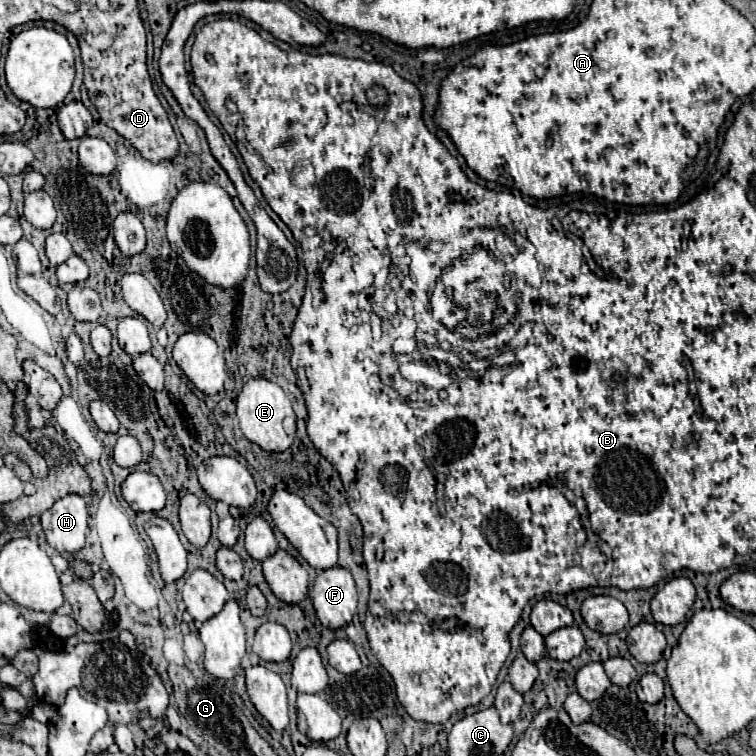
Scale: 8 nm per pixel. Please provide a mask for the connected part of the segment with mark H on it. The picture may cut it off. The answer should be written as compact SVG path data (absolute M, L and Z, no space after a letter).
M66 495L40 515L42 531L50 547L60 553L76 553L88 533L88 505L80 495Z

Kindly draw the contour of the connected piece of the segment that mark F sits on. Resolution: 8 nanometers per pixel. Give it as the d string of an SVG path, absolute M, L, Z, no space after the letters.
M342 567L320 571L310 589L310 601L324 627L340 629L348 625L356 613L358 603L352 573Z

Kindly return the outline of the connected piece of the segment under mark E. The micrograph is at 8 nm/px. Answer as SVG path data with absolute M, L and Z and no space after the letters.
M262 377L250 379L240 391L236 405L238 405L238 419L244 437L256 443L258 447L262 447L264 451L276 451L276 453L286 451L296 439L296 415L292 411L290 399L276 383Z

